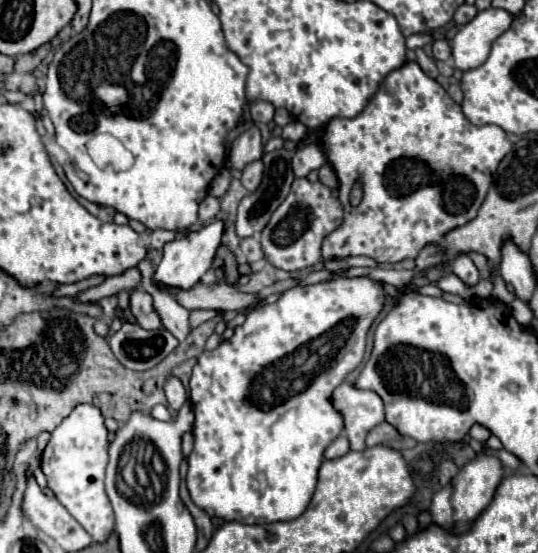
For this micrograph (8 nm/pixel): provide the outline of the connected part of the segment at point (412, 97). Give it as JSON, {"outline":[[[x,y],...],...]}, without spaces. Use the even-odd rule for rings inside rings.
{"outline":[[[406,62],[390,72],[382,88],[356,118],[332,118],[316,132],[316,138],[338,176],[338,184],[342,186],[338,200],[344,208],[340,228],[322,242],[322,258],[370,256],[378,264],[416,258],[424,246],[440,242],[450,230],[474,220],[486,198],[492,172],[496,172],[500,160],[512,148],[500,126],[470,124],[448,92],[436,80],[428,78],[416,62]],[[354,182],[362,184],[362,202],[356,208],[348,202]]]}

